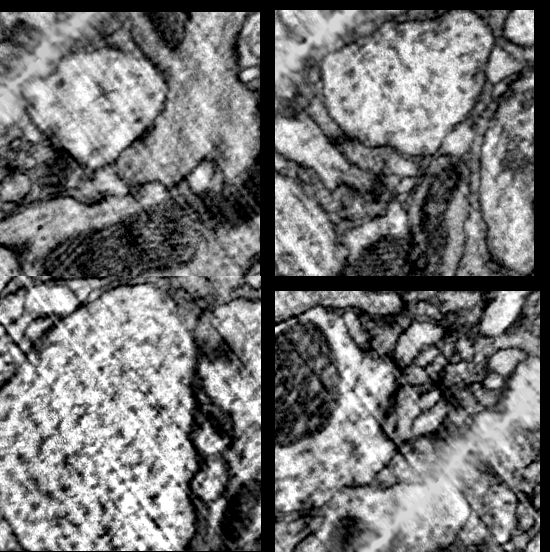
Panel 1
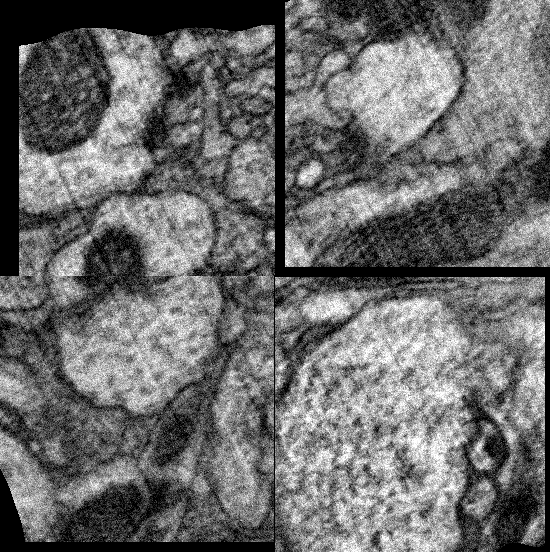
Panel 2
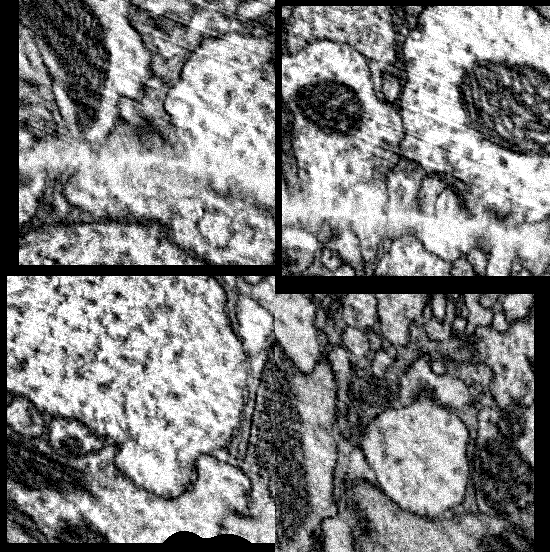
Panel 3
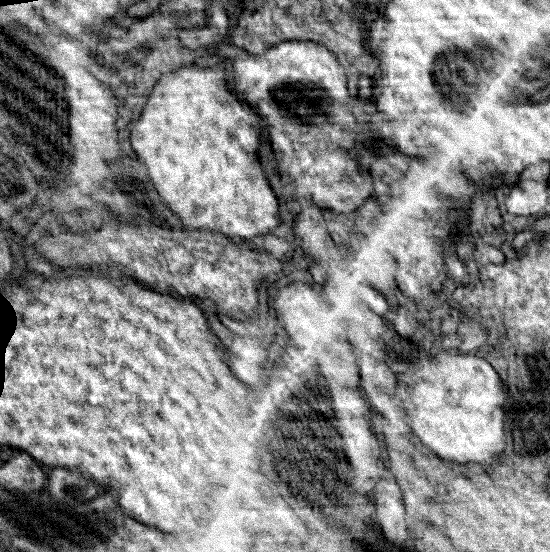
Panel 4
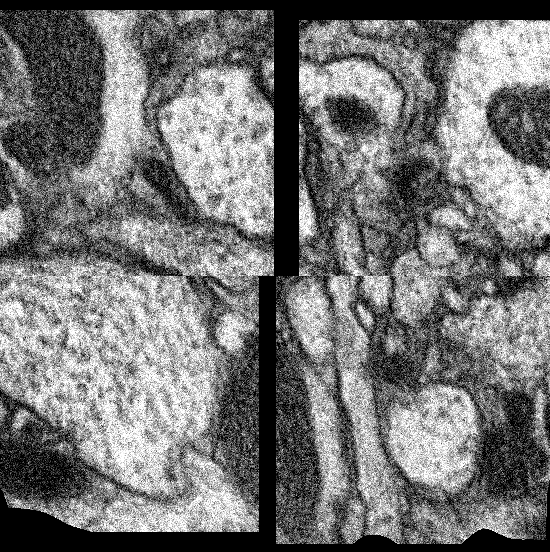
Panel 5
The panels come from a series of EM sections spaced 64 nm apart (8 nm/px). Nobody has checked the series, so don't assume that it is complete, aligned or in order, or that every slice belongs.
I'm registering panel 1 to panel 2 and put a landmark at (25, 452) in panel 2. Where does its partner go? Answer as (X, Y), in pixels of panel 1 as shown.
(299, 196)

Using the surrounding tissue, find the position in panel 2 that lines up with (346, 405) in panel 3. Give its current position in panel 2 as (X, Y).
(373, 166)

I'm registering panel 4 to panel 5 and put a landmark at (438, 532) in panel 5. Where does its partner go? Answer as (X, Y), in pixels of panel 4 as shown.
(478, 505)

